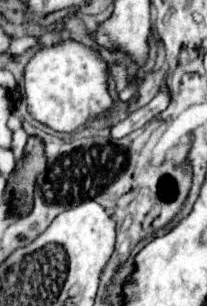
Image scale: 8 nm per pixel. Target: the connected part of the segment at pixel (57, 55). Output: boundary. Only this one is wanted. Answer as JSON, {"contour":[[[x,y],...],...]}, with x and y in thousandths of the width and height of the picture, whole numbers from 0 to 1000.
{"contour":[[[319,131],[251,157],[193,157],[126,216],[116,301],[135,359],[271,431],[357,431],[425,386],[473,379],[541,340],[512,261],[512,203],[483,196],[464,163],[406,144]]]}

